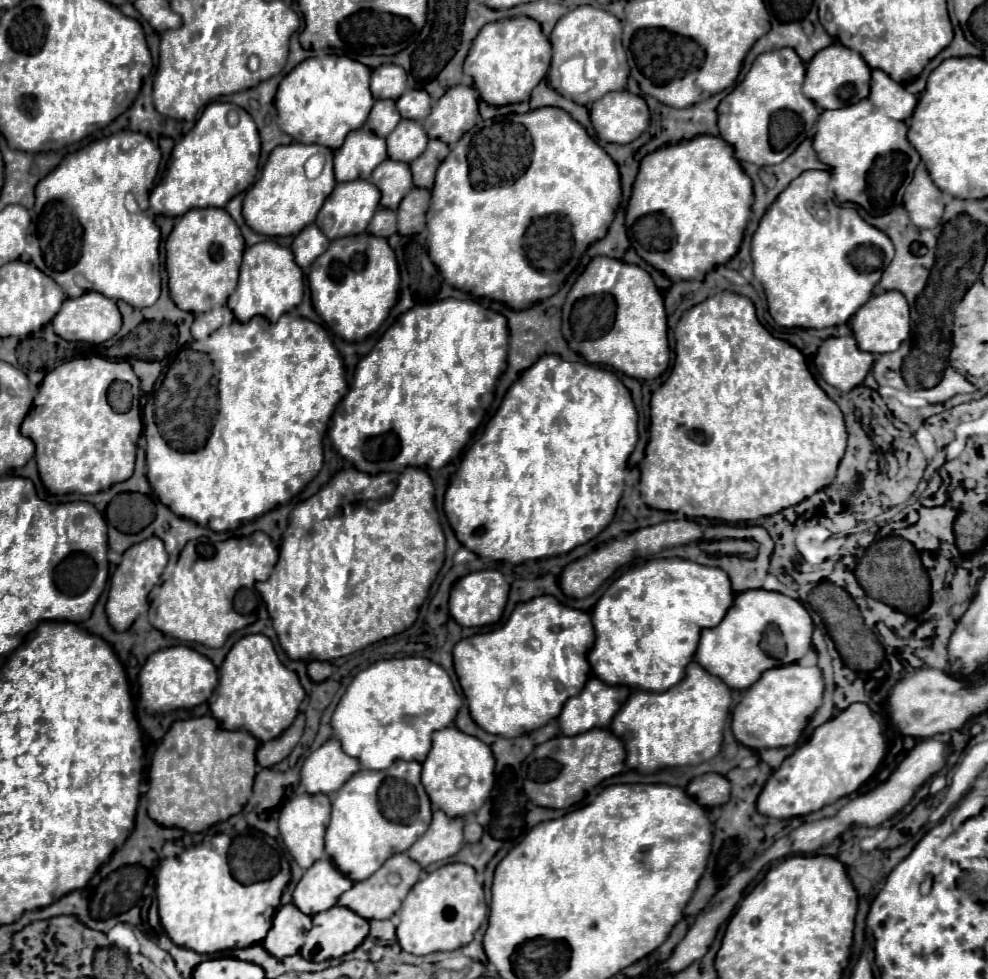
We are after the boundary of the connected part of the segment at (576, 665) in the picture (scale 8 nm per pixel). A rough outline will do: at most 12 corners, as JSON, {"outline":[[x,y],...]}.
{"outline":[[554,596],[454,646],[470,716],[516,738],[590,678],[594,628]]}

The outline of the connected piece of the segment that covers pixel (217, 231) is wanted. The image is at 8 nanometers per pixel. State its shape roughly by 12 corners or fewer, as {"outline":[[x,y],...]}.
{"outline":[[190,210],[166,240],[168,288],[200,314],[234,292],[244,238]]}

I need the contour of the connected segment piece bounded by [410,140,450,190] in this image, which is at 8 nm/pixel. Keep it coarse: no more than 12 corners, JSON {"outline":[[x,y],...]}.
{"outline":[[430,140],[410,164],[414,186],[432,190],[448,144]]}

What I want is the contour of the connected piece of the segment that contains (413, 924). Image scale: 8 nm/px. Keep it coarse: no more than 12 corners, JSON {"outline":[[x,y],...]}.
{"outline":[[448,864],[412,886],[398,944],[458,950],[486,920],[482,884]]}

